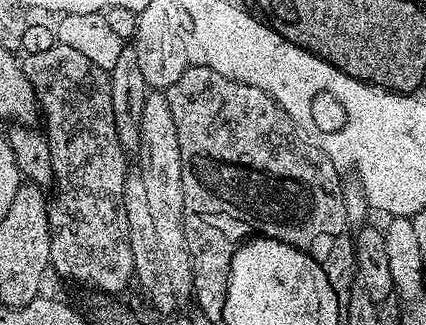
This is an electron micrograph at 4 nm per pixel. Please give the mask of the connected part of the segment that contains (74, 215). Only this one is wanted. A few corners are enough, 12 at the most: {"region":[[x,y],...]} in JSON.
{"region":[[24,54],[53,162],[51,269],[120,296],[130,173],[109,71]]}

